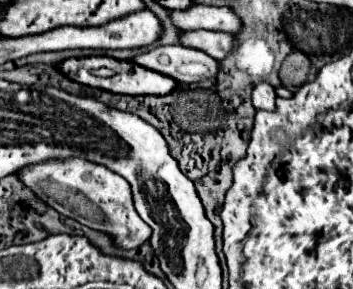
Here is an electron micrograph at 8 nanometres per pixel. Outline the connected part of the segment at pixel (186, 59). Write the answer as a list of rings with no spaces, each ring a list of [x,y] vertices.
[[[182,44],[156,46],[146,54],[134,58],[136,64],[162,72],[182,84],[210,80],[220,72],[220,62],[202,50],[188,48]]]

